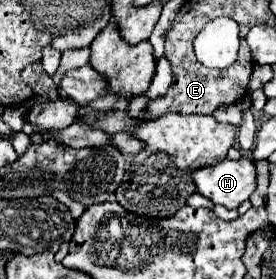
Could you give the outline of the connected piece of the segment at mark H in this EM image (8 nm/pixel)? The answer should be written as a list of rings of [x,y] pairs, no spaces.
[[[246,157],[238,161],[222,159],[212,167],[194,171],[192,179],[198,193],[208,197],[214,205],[238,209],[256,189],[256,167]]]

